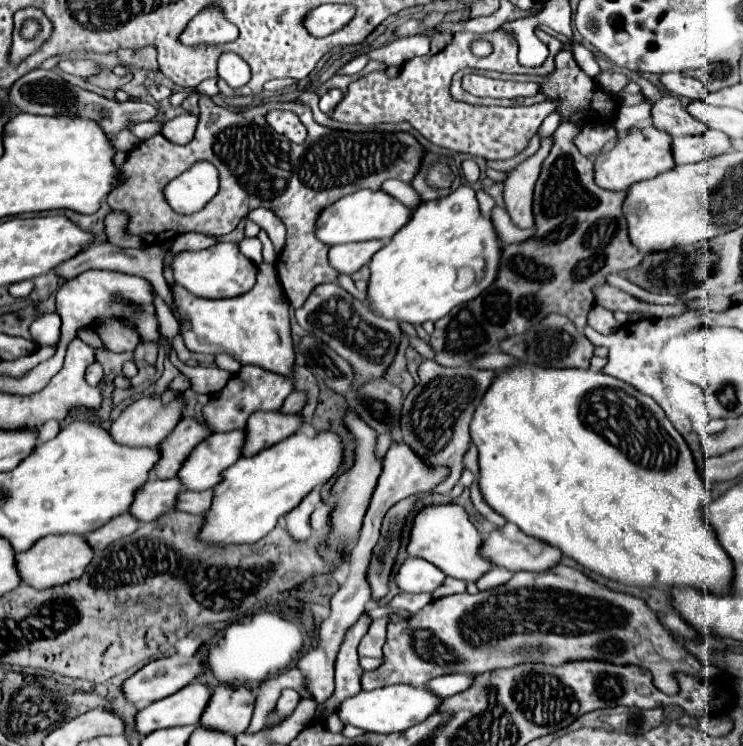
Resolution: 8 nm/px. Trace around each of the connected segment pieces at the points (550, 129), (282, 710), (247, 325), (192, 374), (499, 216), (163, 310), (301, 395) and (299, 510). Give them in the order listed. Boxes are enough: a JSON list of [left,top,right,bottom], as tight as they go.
[[539,112,561,140],[265,688,303,726],[173,264,295,378],[171,352,231,394],[490,206,535,244],[153,292,179,340],[281,392,305,414],[285,488,321,544]]

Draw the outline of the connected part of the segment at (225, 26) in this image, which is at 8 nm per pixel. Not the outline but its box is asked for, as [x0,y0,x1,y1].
[181,8,237,46]

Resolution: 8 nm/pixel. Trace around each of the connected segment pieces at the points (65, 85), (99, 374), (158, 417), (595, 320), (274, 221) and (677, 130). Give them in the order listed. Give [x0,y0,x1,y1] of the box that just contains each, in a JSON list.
[[9,68,155,138],[85,362,103,386],[109,396,181,448],[589,306,619,334],[249,208,285,254],[651,96,707,136]]

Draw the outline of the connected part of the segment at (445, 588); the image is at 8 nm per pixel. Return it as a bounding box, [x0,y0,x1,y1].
[433,578,467,600]

